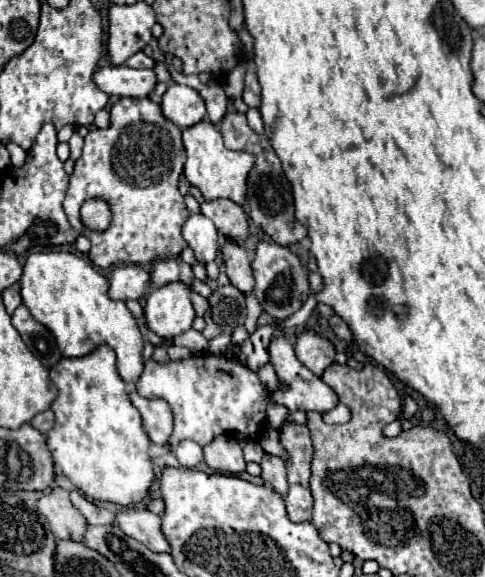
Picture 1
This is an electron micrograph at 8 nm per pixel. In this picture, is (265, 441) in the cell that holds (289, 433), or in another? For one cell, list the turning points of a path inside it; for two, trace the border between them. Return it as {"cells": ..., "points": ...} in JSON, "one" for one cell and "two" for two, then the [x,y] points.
{"cells":"two","points":[[279,430],[280,442],[290,455],[290,459],[288,461],[285,461]]}

